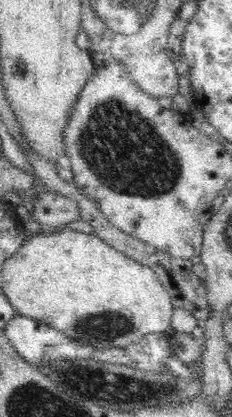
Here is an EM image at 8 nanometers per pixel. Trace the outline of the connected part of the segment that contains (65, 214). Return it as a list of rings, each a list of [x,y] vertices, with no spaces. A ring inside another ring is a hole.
[[[47,191],[35,201],[32,219],[47,229],[50,226],[58,227],[81,218],[77,202],[63,194]]]

